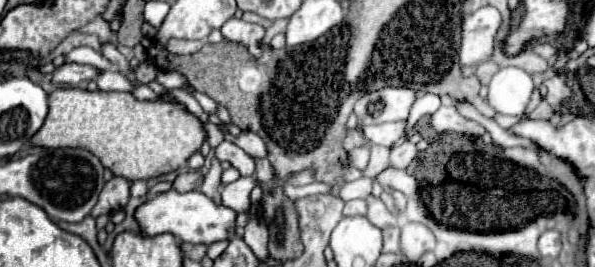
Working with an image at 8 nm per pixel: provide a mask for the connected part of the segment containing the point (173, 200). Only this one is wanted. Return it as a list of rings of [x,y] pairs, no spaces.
[[[170,189],[166,193],[156,195],[148,203],[140,205],[136,211],[136,219],[144,231],[144,235],[160,235],[172,233],[180,243],[202,243],[210,245],[216,241],[226,241],[236,233],[236,211],[226,205],[216,205],[208,195],[202,191],[188,191],[180,193]]]

